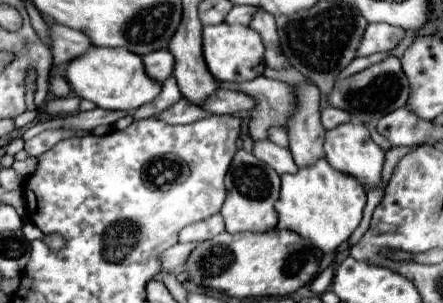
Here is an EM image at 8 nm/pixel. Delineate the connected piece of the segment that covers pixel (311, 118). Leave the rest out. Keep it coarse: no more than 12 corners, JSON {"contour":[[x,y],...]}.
{"contour":[[301,84],[301,112],[289,120],[289,150],[299,168],[325,158],[319,90]]}

